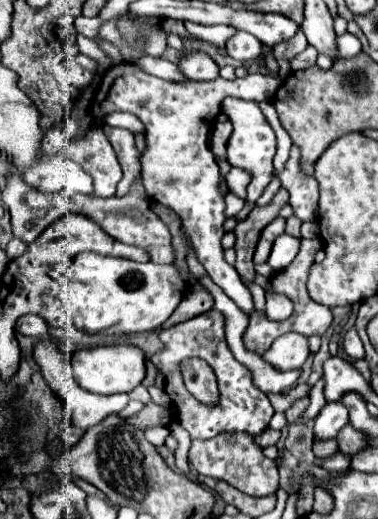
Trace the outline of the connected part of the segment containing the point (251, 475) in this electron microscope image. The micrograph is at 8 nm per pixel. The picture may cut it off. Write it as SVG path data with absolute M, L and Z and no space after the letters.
M220 434L212 440L192 440L188 462L198 474L220 478L248 496L268 496L278 490L276 462L266 458L252 438L246 438L246 434Z

